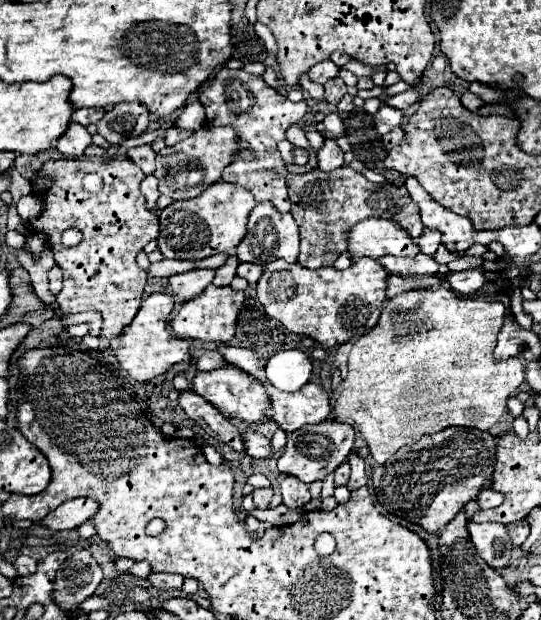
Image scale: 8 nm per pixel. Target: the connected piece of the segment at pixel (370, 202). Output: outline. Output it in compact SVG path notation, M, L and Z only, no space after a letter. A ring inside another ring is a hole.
M341 166L329 174L319 168L293 174L287 180L289 198L293 202L291 214L299 226L301 252L297 262L305 268L321 268L331 266L343 250L347 250L349 228L359 220L377 216L377 218L395 218L411 236L419 236L423 232L421 216L417 212L417 204L413 204L405 186L395 184L373 184L361 172L355 172L349 166Z

